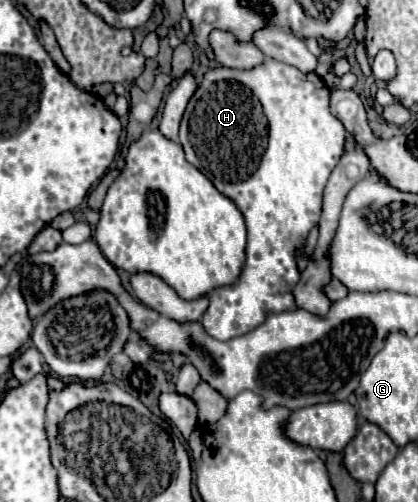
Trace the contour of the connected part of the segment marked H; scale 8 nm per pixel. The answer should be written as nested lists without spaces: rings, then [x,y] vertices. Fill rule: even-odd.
[[[265,59],[253,69],[213,67],[203,75],[189,99],[179,129],[185,159],[241,209],[247,227],[247,259],[237,283],[211,291],[209,307],[201,317],[207,333],[219,341],[249,333],[265,321],[265,313],[281,313],[295,307],[293,287],[301,279],[297,251],[319,221],[323,189],[347,137],[343,123],[329,109],[329,99],[331,91],[315,71],[303,73],[273,59]]]

